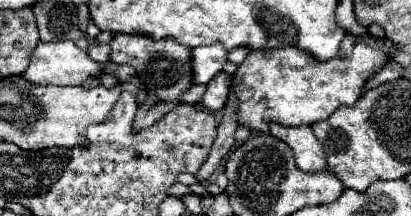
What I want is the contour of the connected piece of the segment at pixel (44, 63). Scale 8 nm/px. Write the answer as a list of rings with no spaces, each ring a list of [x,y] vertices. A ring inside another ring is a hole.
[[[39,42],[35,48],[35,54],[31,58],[29,68],[23,72],[23,78],[33,84],[57,84],[57,86],[69,86],[69,84],[83,84],[83,86],[97,86],[99,84],[101,66],[89,58],[89,54],[81,48],[77,48],[73,42]]]

